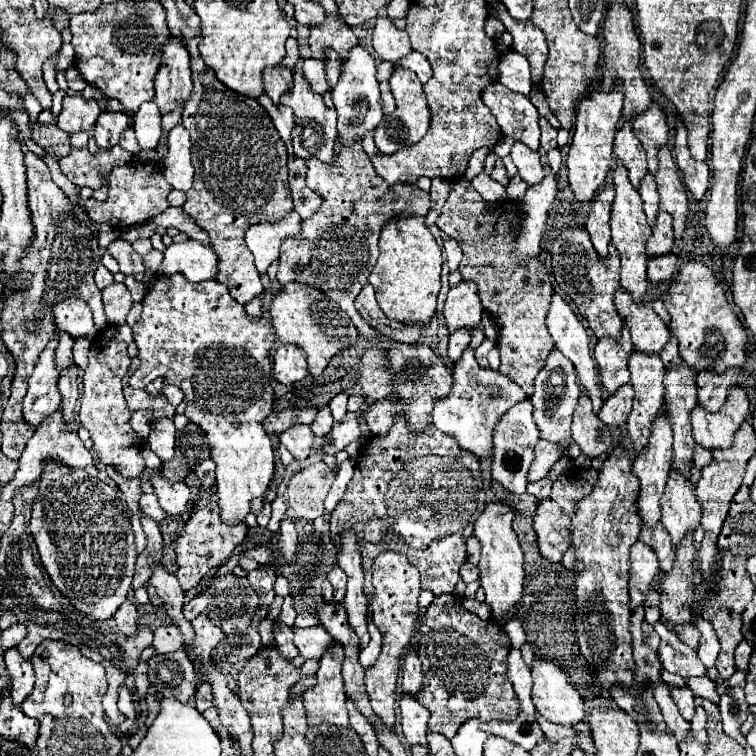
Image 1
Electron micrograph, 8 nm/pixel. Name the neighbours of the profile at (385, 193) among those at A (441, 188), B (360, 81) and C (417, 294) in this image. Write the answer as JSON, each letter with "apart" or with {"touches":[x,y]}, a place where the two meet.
{"A":{"touches":[429,204]},"B":{"touches":[347,145]},"C":{"touches":[379,237]}}

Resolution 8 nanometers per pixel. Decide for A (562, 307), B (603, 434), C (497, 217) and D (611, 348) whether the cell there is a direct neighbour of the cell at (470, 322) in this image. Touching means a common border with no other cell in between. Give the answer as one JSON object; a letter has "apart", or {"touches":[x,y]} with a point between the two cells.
{"A":"apart","B":"apart","C":{"touches":[478,291]},"D":"apart"}

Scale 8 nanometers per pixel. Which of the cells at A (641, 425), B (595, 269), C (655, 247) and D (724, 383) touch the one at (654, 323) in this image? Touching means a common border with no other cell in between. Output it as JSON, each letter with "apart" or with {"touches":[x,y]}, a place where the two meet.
{"A":{"touches":[645,352]},"B":{"touches":[615,306]},"C":"apart","D":"apart"}

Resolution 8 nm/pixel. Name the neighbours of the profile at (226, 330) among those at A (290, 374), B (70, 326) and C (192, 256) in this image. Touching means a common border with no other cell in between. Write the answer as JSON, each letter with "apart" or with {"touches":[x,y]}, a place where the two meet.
{"A":{"touches":[271,368]},"B":"apart","C":{"touches":[186,277]}}

